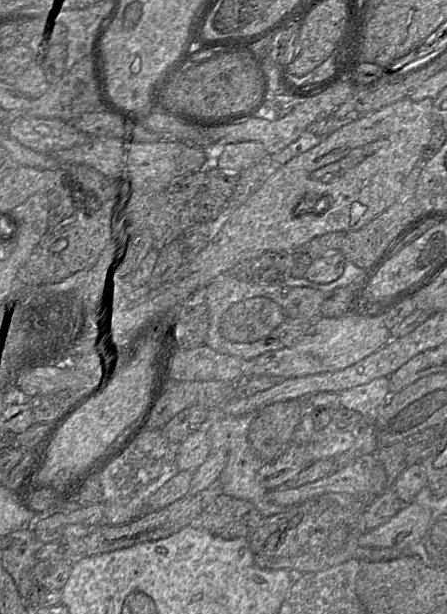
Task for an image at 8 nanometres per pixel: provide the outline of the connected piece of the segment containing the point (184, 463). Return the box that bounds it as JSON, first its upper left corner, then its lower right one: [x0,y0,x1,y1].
[176,428,211,472]

